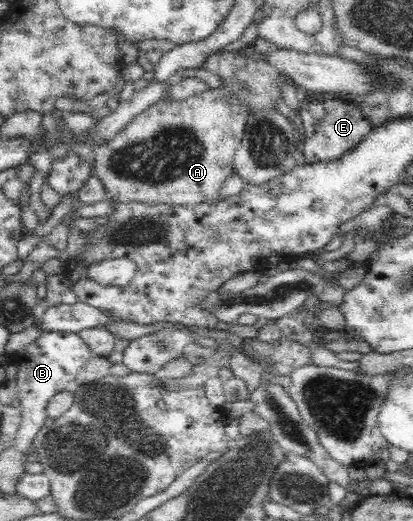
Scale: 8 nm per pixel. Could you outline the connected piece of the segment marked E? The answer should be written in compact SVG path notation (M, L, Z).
M341 100L323 102L325 116L316 122L316 134L312 138L300 140L300 149L305 157L305 165L325 163L342 158L346 153L355 149L373 130L374 125L366 118L361 106L345 104Z

